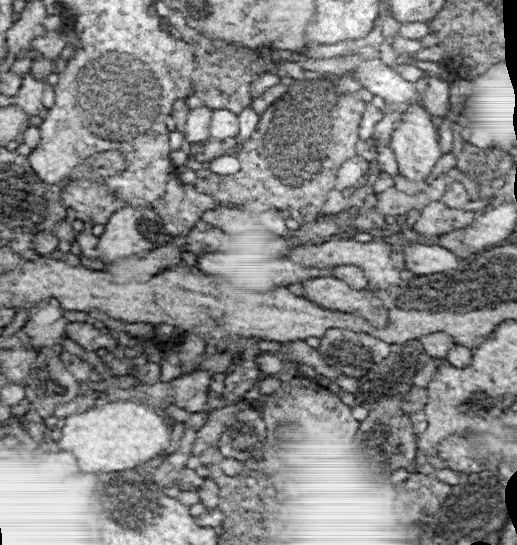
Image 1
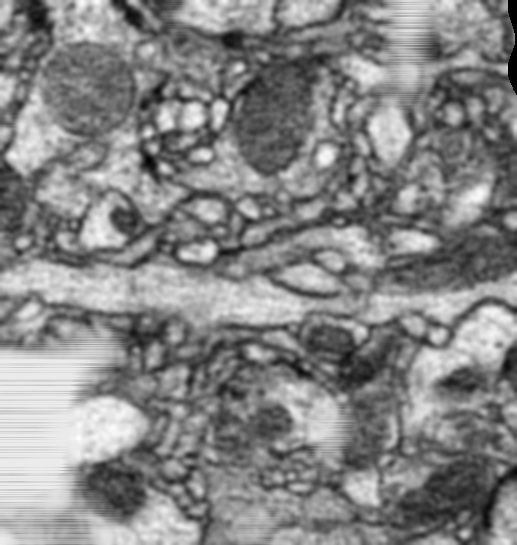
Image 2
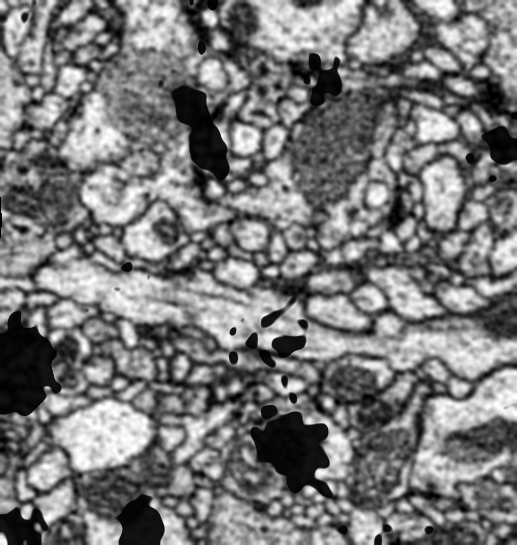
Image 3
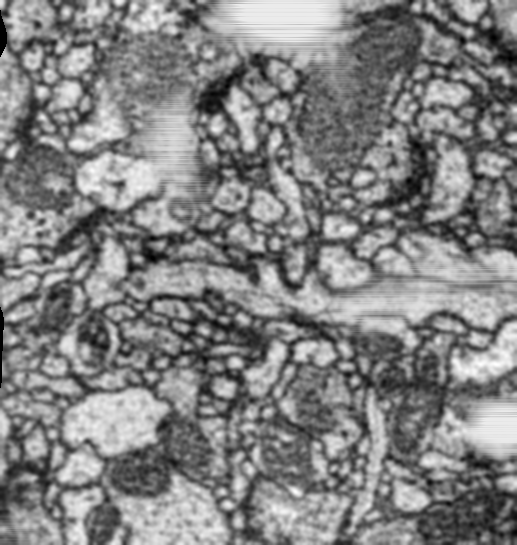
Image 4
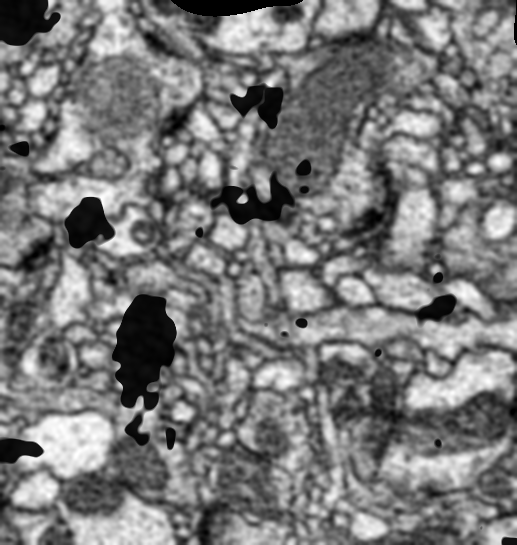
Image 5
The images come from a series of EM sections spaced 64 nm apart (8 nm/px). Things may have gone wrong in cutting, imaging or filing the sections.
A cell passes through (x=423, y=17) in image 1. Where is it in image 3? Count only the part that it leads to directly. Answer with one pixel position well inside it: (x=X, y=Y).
(x=468, y=39)

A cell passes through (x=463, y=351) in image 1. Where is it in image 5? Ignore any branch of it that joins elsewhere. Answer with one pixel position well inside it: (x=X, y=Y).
(x=436, y=366)

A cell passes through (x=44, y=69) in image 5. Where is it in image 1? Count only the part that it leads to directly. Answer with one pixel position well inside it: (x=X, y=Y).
(x=29, y=98)

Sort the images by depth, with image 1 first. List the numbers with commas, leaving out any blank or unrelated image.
1, 2, 3, 4, 5

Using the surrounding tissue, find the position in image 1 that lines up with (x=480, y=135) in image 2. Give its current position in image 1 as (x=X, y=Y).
(x=507, y=157)

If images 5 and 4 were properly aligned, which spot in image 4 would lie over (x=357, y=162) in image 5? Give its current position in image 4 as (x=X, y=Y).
(x=394, y=134)

